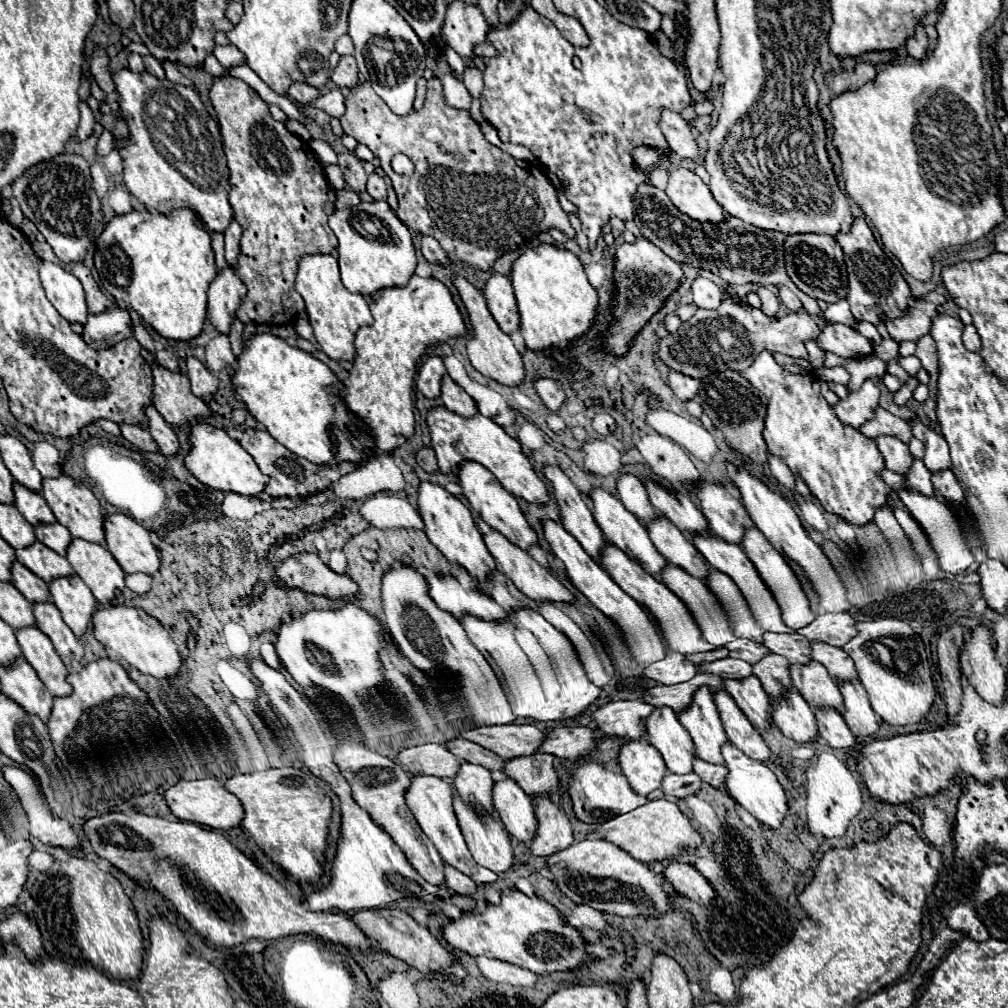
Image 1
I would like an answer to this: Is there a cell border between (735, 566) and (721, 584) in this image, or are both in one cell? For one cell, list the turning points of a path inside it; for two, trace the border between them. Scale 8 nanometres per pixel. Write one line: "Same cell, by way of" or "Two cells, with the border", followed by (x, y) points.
Two cells, with the border (713, 569), (719, 570), (732, 578), (740, 592), (742, 592), (742, 596), (746, 599), (756, 624), (760, 625), (760, 628), (763, 628), (765, 631)

